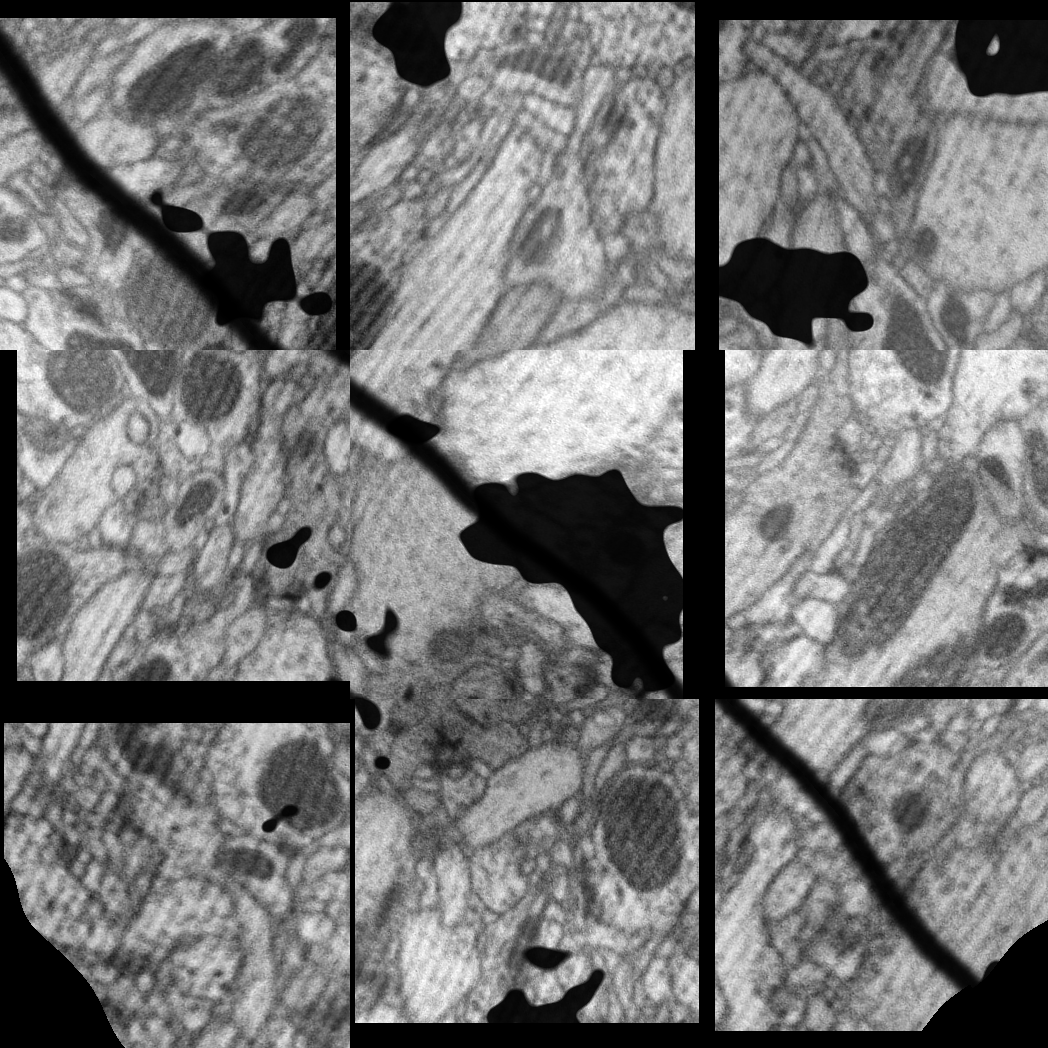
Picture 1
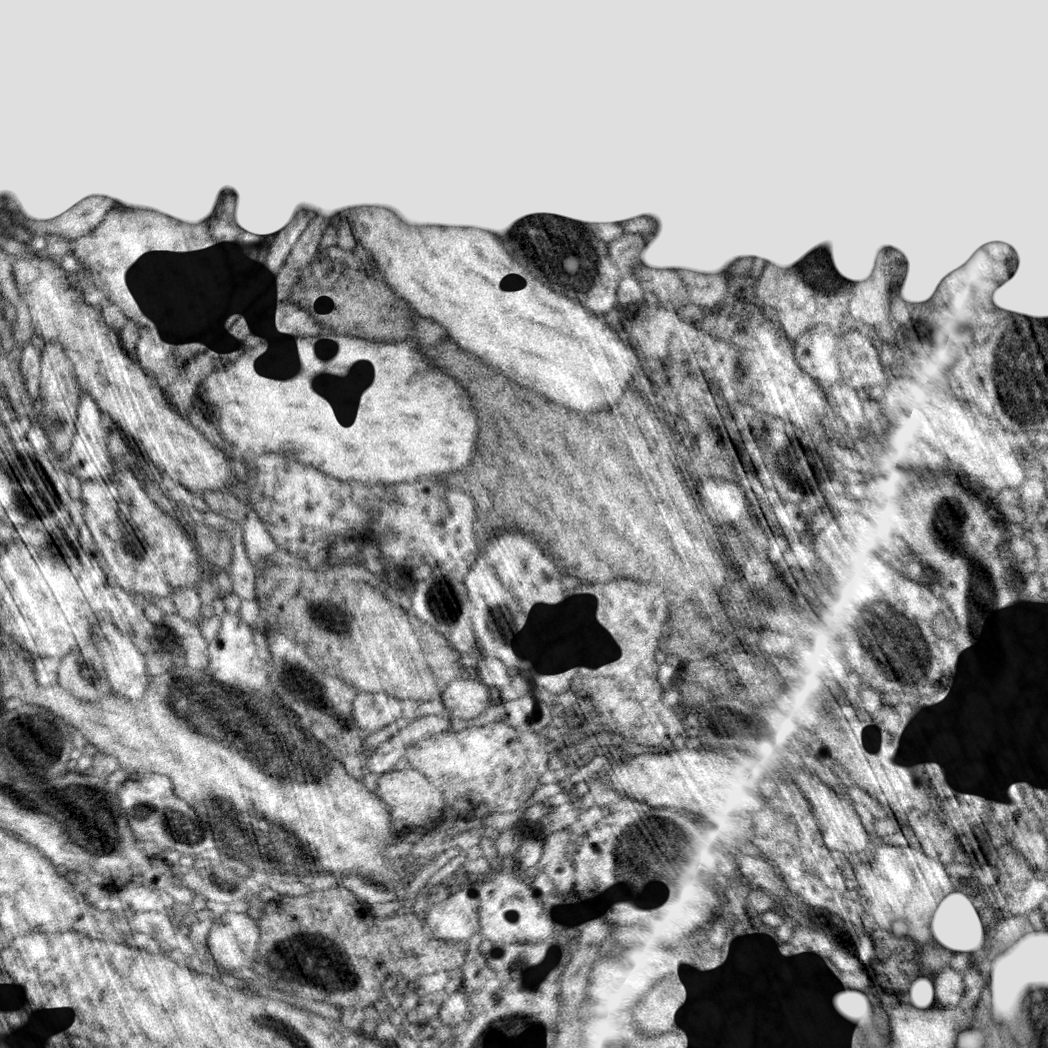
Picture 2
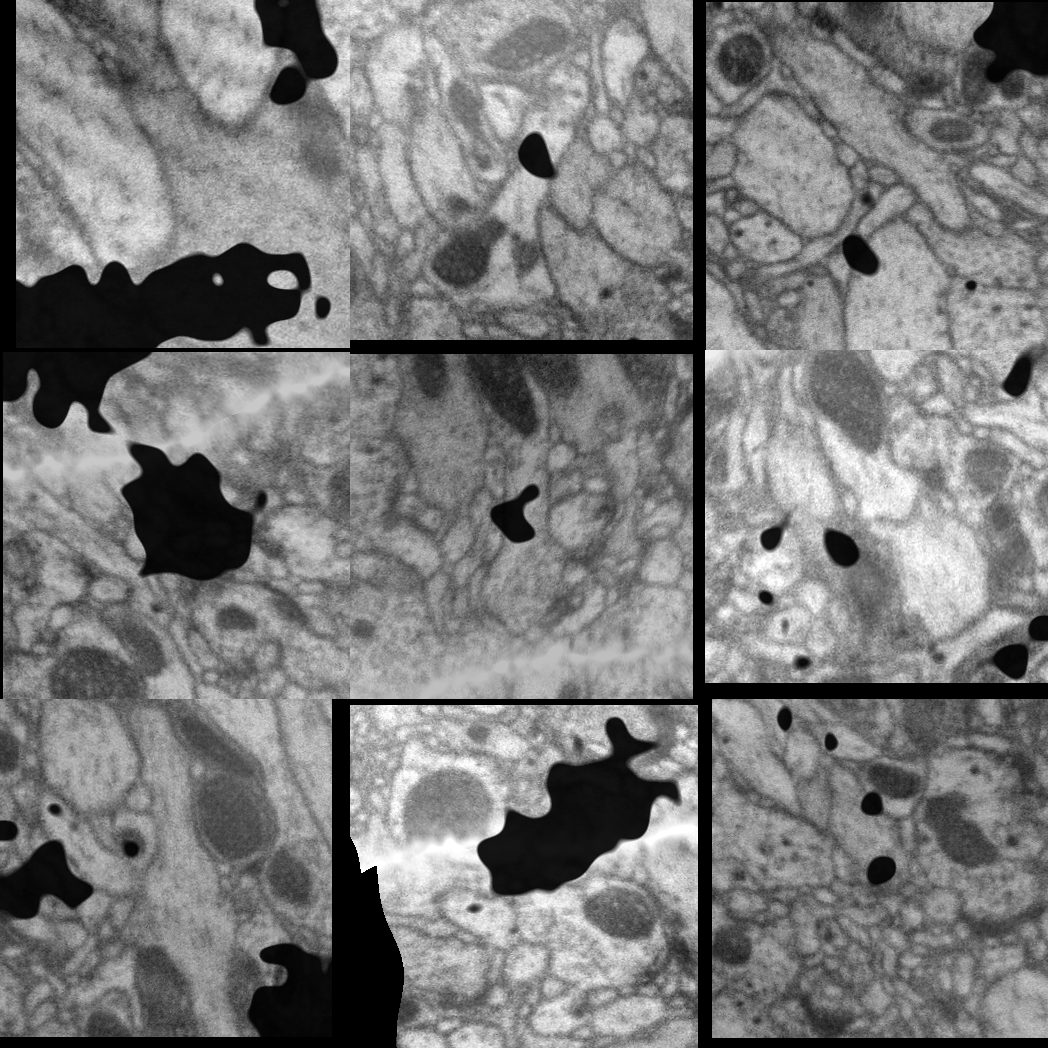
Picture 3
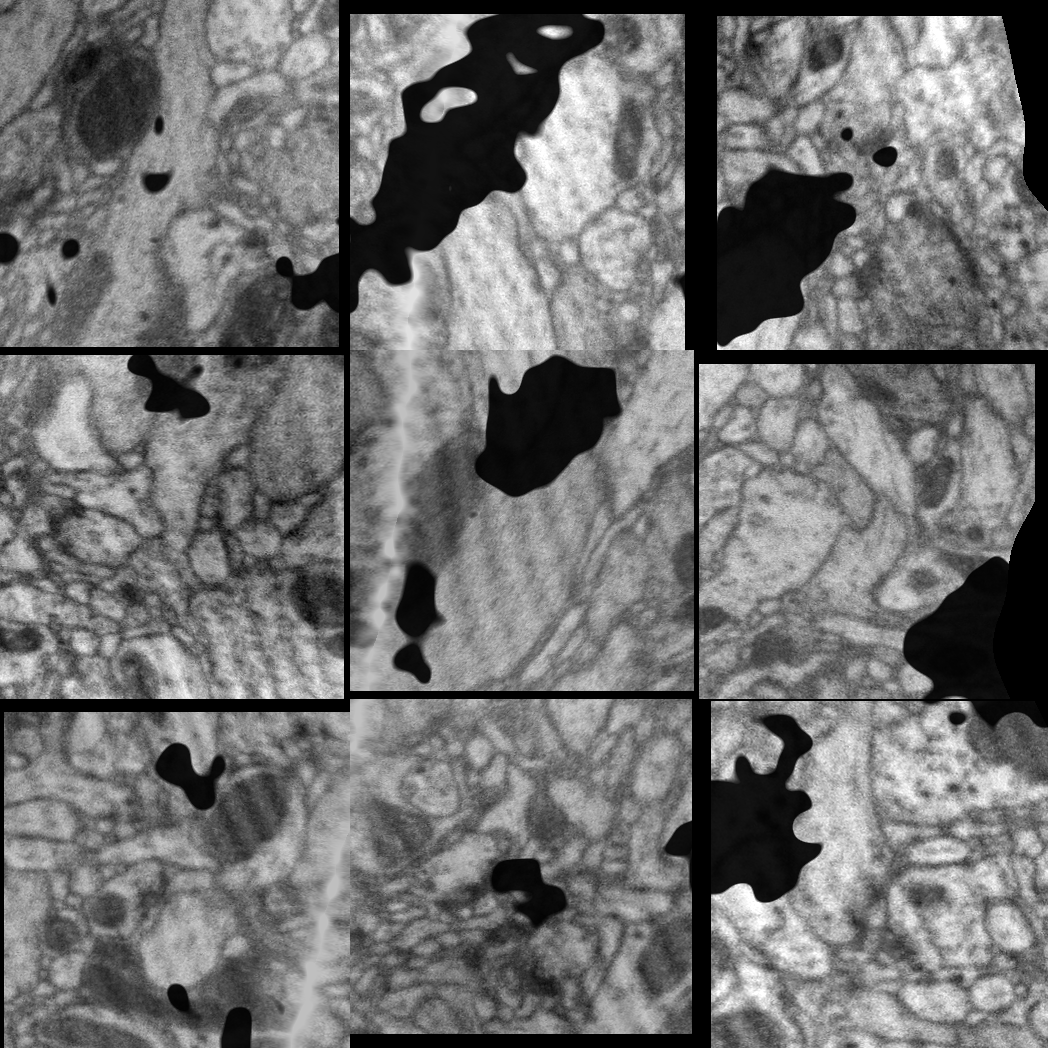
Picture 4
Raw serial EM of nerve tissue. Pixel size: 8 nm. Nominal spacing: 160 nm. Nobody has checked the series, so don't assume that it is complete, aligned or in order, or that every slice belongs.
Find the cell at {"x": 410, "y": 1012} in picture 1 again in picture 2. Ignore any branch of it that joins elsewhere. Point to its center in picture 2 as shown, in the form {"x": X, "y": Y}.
{"x": 907, "y": 894}

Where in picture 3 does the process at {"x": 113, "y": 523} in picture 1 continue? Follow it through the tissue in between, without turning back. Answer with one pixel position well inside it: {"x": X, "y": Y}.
{"x": 108, "y": 589}

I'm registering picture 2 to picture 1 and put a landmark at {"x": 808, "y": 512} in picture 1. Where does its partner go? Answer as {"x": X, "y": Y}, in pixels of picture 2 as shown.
{"x": 324, "y": 639}

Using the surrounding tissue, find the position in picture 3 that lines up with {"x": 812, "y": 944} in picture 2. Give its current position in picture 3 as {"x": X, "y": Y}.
{"x": 1032, "y": 498}

